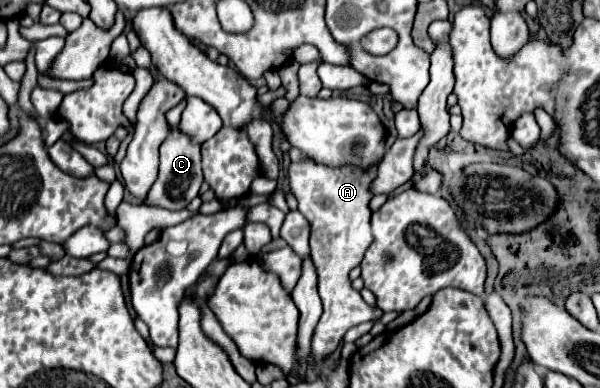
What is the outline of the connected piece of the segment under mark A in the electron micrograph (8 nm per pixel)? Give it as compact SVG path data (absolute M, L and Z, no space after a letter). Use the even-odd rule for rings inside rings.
M306 159L304 163L292 163L288 169L290 189L298 199L298 211L310 223L312 261L316 265L318 293L324 305L324 313L312 337L312 355L316 359L328 357L340 345L344 333L350 327L378 321L384 315L380 307L366 305L360 293L352 289L348 279L350 269L360 265L368 245L372 243L372 231L370 231L372 213L368 209L372 195L368 191L368 185L374 179L374 175L376 175L376 169L368 169L368 171L360 167L330 169L324 165L316 165L310 159Z

